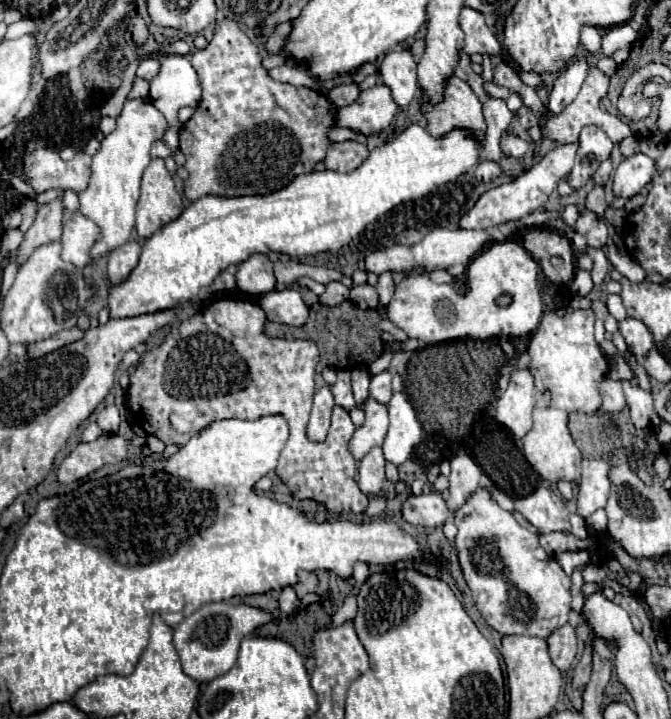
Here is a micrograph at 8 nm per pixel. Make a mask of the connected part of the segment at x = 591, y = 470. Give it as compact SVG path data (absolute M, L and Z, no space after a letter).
M584 461L582 477L578 481L578 509L576 509L576 513L586 519L594 511L606 507L608 493L610 493L608 463Z

